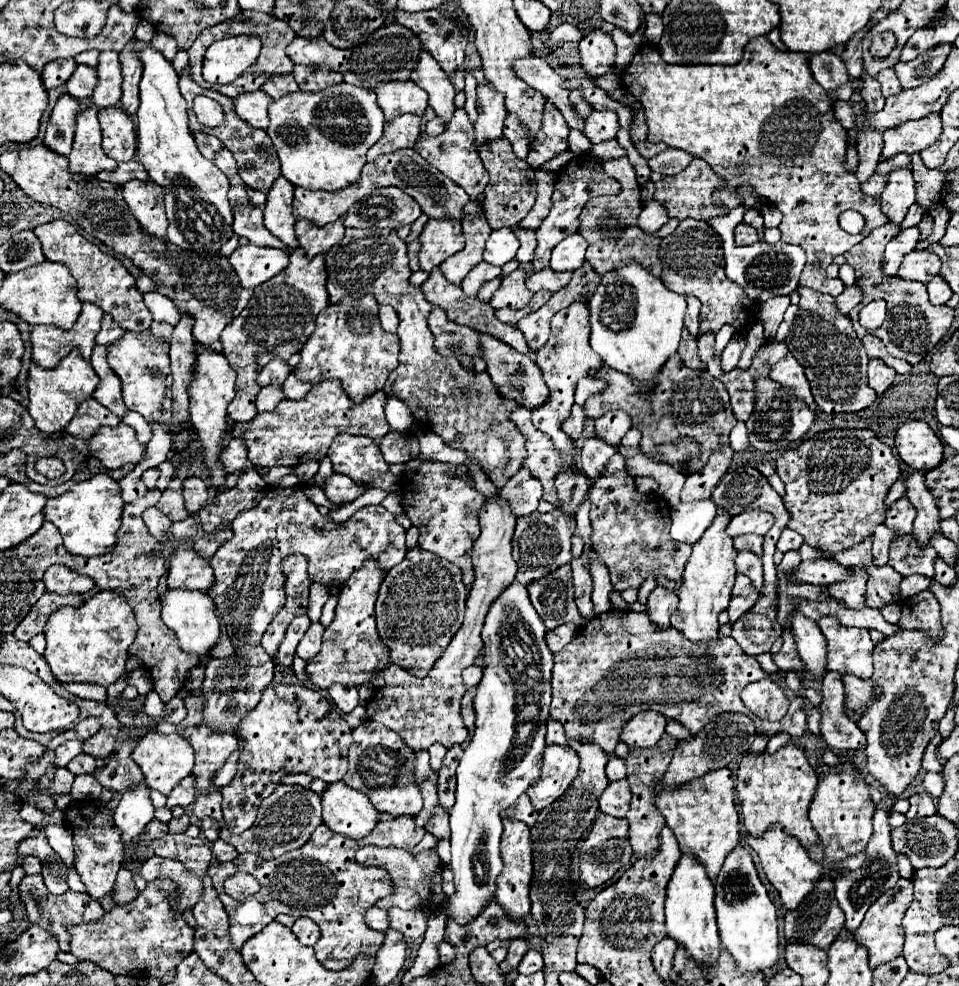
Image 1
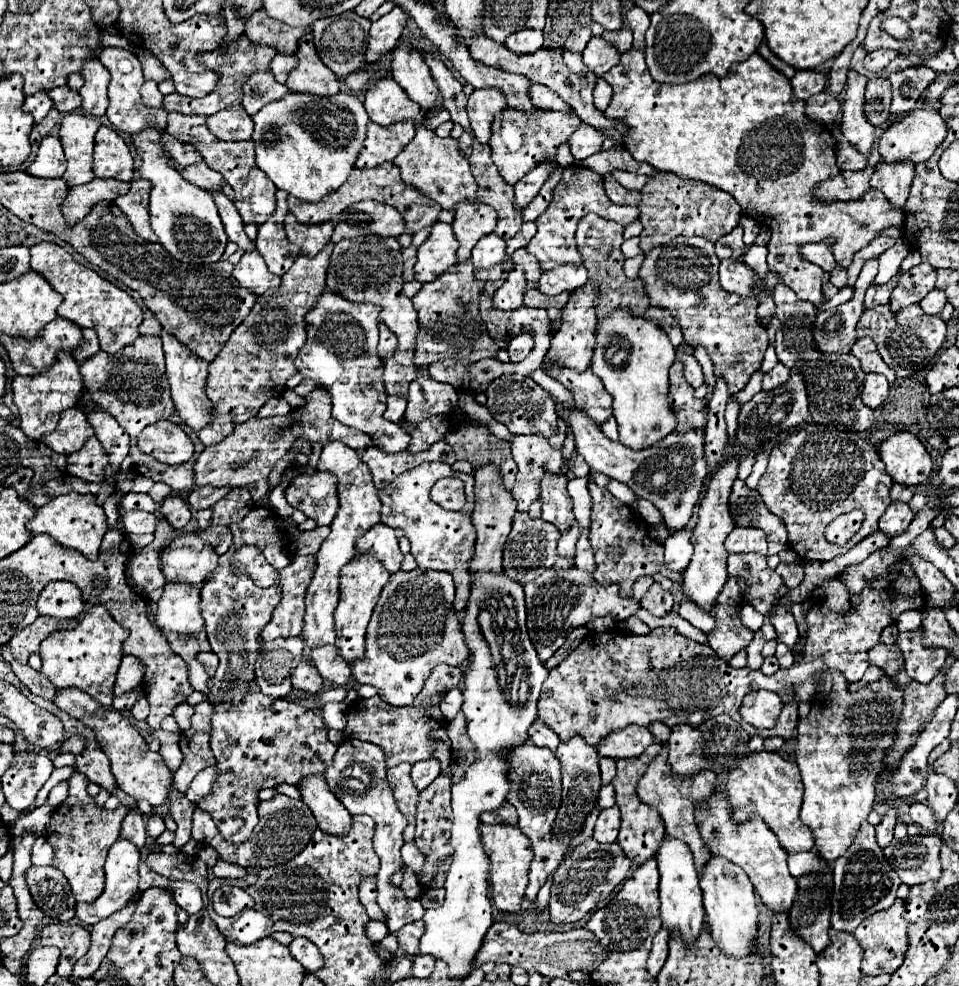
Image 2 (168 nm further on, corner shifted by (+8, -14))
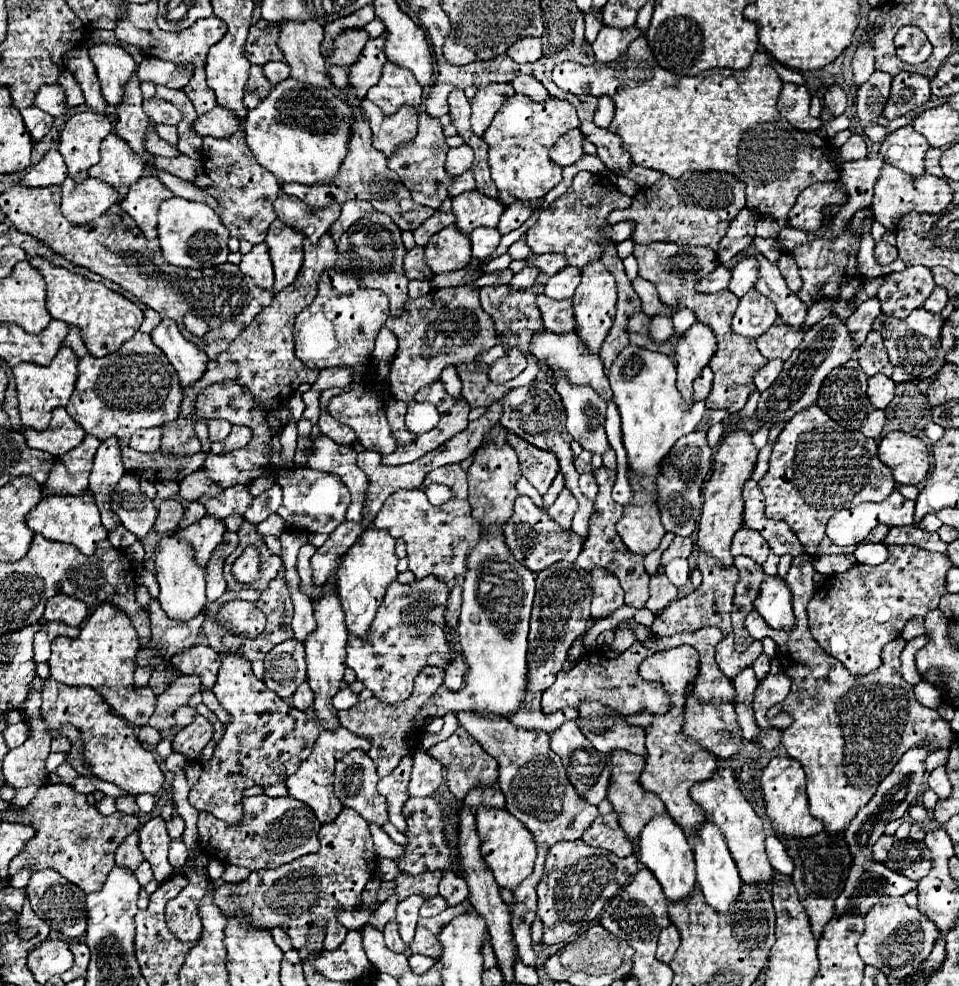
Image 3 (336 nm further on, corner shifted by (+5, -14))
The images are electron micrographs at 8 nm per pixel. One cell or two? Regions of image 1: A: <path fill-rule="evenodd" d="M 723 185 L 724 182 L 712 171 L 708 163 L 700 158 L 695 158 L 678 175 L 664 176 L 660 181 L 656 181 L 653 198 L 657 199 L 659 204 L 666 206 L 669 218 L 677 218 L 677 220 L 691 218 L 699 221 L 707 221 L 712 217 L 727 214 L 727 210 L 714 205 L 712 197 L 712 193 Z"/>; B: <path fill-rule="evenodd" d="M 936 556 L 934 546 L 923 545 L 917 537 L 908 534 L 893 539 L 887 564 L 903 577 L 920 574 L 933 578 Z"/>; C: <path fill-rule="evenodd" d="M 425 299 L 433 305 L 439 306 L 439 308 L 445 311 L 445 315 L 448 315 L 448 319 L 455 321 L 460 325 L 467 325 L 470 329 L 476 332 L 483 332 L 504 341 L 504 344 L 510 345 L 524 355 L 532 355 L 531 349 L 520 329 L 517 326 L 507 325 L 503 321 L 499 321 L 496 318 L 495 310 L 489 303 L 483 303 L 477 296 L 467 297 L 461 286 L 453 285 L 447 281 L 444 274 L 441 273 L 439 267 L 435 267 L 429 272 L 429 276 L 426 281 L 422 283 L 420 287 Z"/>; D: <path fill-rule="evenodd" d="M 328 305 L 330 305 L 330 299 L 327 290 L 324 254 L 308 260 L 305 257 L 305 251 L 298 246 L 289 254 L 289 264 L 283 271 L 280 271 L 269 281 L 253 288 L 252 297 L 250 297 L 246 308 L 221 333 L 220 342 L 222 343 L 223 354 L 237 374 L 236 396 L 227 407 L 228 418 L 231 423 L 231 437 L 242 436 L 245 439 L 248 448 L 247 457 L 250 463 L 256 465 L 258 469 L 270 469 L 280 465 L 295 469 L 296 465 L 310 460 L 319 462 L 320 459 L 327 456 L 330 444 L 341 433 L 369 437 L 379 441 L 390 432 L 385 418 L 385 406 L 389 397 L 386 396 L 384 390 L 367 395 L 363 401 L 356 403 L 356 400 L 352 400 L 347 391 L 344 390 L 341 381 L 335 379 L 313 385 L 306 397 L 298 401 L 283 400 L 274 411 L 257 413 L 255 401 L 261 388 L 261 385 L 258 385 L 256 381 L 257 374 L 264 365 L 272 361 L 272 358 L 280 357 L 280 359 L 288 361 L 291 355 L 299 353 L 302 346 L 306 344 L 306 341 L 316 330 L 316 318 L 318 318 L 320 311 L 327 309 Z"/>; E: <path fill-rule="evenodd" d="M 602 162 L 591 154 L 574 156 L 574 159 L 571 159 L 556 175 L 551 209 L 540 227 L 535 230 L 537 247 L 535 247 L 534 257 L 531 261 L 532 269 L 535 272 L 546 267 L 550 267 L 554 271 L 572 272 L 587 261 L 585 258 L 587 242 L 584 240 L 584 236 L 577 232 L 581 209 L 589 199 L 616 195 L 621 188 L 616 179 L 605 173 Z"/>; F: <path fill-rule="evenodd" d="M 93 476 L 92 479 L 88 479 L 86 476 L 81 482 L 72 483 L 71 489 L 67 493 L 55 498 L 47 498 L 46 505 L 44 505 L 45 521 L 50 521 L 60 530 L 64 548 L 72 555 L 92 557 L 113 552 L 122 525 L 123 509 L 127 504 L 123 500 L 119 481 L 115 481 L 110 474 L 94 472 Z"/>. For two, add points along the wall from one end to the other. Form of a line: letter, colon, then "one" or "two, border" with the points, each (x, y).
A: one
B: one
C: one
D: two, border (257, 413), (246, 422), (235, 421), (231, 423)
E: two, border (576, 232), (574, 231), (564, 237), (551, 250), (549, 266)
F: one

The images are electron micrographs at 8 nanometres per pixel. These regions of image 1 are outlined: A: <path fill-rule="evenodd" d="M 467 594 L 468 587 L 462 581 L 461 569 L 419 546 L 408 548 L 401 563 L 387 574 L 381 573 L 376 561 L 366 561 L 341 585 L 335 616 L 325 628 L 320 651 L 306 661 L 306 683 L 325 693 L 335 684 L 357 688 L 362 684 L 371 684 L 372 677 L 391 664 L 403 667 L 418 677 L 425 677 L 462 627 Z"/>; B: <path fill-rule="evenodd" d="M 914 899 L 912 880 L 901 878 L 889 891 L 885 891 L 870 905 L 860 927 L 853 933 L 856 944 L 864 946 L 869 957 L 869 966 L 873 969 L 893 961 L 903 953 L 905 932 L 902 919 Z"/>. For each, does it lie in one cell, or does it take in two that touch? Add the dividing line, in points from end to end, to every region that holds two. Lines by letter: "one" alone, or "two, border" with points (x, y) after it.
A: two, border (385, 574), (378, 587), (374, 603), (374, 617), (378, 636), (389, 648), (391, 663)
B: one

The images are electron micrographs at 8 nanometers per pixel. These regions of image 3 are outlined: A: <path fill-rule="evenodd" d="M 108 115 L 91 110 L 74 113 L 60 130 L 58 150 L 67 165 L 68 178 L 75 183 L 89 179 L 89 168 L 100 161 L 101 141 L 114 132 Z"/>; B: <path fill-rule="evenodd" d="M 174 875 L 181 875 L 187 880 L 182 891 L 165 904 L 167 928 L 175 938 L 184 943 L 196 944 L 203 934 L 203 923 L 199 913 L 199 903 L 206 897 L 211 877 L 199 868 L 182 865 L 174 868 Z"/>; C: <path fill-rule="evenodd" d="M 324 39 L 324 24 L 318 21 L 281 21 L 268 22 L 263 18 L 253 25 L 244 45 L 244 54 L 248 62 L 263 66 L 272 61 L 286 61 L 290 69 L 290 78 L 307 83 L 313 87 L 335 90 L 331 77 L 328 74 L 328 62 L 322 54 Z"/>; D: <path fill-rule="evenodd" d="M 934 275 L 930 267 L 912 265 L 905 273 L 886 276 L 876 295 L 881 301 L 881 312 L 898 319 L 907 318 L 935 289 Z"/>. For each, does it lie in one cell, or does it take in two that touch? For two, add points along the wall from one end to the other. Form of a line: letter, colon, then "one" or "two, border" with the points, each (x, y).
A: one
B: one
C: two, border (280, 23), (276, 44), (284, 60)
D: one

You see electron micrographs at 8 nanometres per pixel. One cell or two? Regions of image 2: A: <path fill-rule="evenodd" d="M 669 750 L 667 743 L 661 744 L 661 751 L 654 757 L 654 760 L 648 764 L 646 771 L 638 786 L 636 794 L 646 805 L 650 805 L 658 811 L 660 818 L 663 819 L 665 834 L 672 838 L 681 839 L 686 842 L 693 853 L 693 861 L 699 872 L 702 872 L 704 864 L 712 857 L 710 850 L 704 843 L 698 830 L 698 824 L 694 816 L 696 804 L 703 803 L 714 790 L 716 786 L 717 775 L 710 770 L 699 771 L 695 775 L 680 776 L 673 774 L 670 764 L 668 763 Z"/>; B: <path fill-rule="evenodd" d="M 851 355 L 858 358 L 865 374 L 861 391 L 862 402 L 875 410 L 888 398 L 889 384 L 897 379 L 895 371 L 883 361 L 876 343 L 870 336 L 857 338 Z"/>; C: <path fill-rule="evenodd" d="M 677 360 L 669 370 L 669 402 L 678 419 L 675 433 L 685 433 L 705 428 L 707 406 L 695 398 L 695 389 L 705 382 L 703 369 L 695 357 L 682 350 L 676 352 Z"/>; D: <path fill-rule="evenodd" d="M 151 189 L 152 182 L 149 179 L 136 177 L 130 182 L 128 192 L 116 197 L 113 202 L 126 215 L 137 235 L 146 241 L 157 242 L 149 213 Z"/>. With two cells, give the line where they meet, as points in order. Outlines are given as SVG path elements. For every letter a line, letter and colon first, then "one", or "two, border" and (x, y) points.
A: one
B: two, border (865, 374), (869, 372), (879, 373), (889, 383)
C: two, border (677, 360), (683, 365), (683, 375), (694, 390)
D: one

